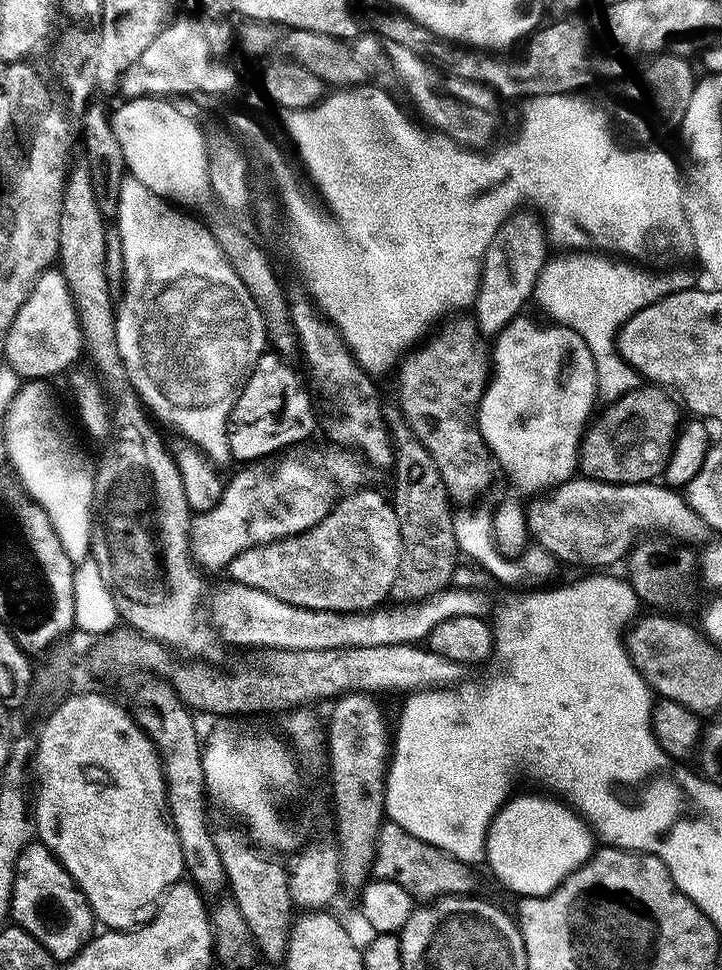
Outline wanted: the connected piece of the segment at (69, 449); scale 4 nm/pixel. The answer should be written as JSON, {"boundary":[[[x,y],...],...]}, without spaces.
{"boundary":[[[29,380],[21,383],[19,391],[12,399],[8,408],[8,417],[2,421],[4,428],[4,448],[8,451],[8,460],[12,463],[11,471],[20,485],[24,487],[29,498],[50,518],[54,530],[58,534],[58,542],[62,542],[62,550],[66,550],[66,558],[70,558],[73,565],[79,565],[89,559],[92,550],[92,518],[94,515],[94,486],[96,474],[93,461],[88,461],[86,453],[80,449],[64,412],[58,401],[52,397],[47,383],[39,380]]]}

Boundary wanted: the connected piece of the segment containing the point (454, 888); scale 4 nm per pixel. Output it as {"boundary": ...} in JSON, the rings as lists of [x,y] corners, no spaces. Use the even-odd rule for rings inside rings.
{"boundary":[[[391,822],[381,824],[371,875],[377,880],[396,882],[409,897],[417,896],[420,902],[428,902],[441,896],[462,896],[471,893],[472,872],[473,869],[469,865],[438,850],[438,846],[422,842],[422,838],[414,838],[414,834],[402,830],[402,826]]]}

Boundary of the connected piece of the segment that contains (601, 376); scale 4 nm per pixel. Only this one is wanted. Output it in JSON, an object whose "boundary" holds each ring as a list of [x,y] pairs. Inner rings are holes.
{"boundary":[[[572,250],[567,254],[560,254],[560,257],[549,259],[548,263],[545,264],[544,269],[540,272],[540,277],[536,283],[536,290],[534,293],[535,303],[540,303],[540,308],[545,312],[547,319],[549,321],[555,322],[557,324],[562,324],[564,327],[574,330],[578,335],[584,339],[586,346],[590,346],[590,354],[594,354],[594,366],[596,367],[596,373],[598,374],[598,386],[600,387],[599,395],[601,397],[605,396],[605,401],[611,402],[614,400],[619,400],[620,397],[627,394],[627,392],[632,392],[638,386],[638,374],[631,368],[631,366],[621,358],[618,351],[618,333],[627,320],[631,319],[634,314],[638,314],[638,310],[642,310],[646,306],[650,306],[654,302],[658,302],[662,297],[668,295],[669,292],[680,292],[683,288],[693,287],[694,280],[688,272],[680,272],[684,270],[672,270],[669,276],[655,276],[652,272],[643,272],[643,267],[637,266],[632,262],[617,262],[611,255],[601,254],[595,250]]]}

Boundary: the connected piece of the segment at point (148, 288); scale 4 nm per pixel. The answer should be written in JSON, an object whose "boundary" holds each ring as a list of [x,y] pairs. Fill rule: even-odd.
{"boundary":[[[125,178],[121,182],[119,196],[116,200],[118,210],[116,218],[117,227],[122,240],[122,257],[125,258],[125,280],[122,295],[115,305],[116,310],[116,337],[118,338],[118,354],[122,354],[124,369],[128,375],[128,382],[136,389],[137,396],[143,402],[145,408],[161,425],[169,424],[178,435],[193,448],[201,448],[217,466],[224,466],[232,460],[232,451],[228,441],[228,415],[232,407],[238,402],[258,358],[266,351],[266,333],[264,331],[264,319],[242,278],[230,266],[226,254],[222,254],[222,246],[214,238],[211,227],[200,220],[195,220],[195,215],[189,214],[183,207],[177,206],[169,201],[163,200],[158,194],[151,192],[142,182]]]}

